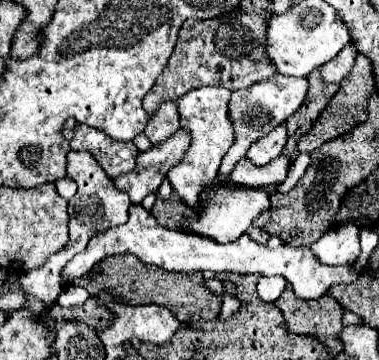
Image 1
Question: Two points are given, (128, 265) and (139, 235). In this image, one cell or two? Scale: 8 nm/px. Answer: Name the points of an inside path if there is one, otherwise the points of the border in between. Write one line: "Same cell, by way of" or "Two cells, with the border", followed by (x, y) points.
Two cells, with the border (102, 261), (109, 256), (129, 253), (138, 256), (144, 263), (164, 268), (164, 271), (184, 272), (187, 274), (202, 273)

